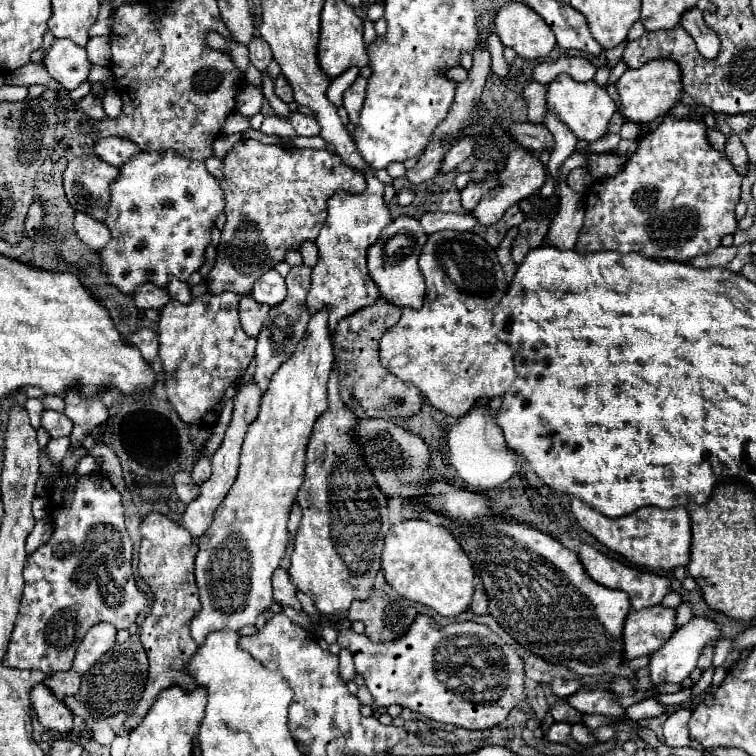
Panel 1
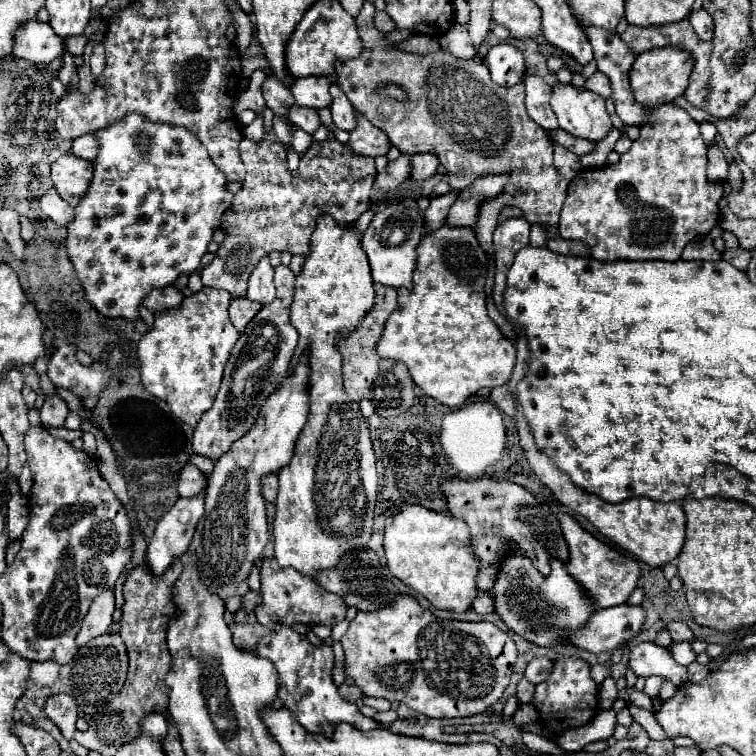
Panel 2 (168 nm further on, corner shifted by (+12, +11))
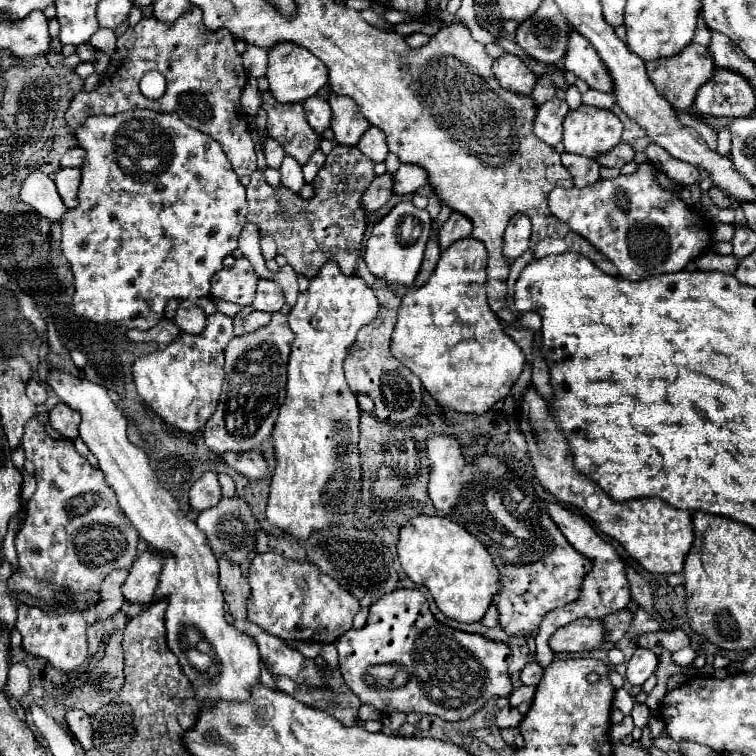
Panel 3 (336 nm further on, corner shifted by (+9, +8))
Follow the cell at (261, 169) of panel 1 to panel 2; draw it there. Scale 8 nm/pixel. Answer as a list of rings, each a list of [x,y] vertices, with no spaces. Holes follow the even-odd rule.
[[[242,138],[240,142],[240,158],[246,166],[246,178],[244,188],[234,196],[234,212],[228,212],[224,216],[224,232],[226,240],[222,242],[220,250],[216,252],[216,258],[210,266],[202,270],[202,284],[210,288],[220,288],[232,294],[232,298],[240,298],[246,294],[248,288],[248,276],[256,268],[258,260],[274,250],[278,252],[290,252],[298,256],[310,254],[310,236],[316,228],[316,222],[320,216],[328,214],[338,224],[348,226],[354,224],[362,212],[370,208],[370,190],[376,178],[376,166],[372,156],[362,156],[352,152],[348,144],[338,142],[336,138],[328,138],[324,142],[314,142],[314,146],[302,156],[298,176],[290,176],[286,170],[286,152],[280,148],[278,142],[252,142],[248,138]]]

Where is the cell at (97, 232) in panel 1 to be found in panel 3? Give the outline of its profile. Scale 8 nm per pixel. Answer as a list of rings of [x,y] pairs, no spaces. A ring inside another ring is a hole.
[[[35,171],[31,173],[23,187],[21,187],[21,199],[25,203],[29,203],[35,211],[39,211],[41,217],[57,223],[61,221],[61,217],[67,213],[67,207],[63,207],[57,187],[53,183],[53,179],[49,179],[47,175]]]

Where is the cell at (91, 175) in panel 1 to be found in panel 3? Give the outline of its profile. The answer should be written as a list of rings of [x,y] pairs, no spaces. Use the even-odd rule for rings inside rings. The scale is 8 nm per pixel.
[[[65,167],[59,169],[55,173],[55,185],[57,191],[63,199],[63,203],[67,207],[75,207],[77,205],[77,187],[79,187],[79,179],[81,179],[81,169],[73,169],[73,167]]]

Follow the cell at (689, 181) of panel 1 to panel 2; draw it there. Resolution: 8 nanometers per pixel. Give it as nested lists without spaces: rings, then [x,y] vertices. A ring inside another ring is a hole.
[[[664,104],[652,110],[650,114],[652,124],[646,124],[640,128],[640,138],[632,144],[630,152],[624,154],[620,158],[618,164],[602,168],[602,170],[584,170],[580,172],[568,186],[568,194],[560,212],[560,234],[566,236],[566,240],[580,240],[586,242],[592,248],[592,258],[600,260],[600,262],[616,262],[616,260],[634,260],[634,262],[642,262],[642,260],[664,260],[664,262],[676,262],[680,260],[680,254],[684,250],[684,246],[688,242],[692,242],[694,238],[706,236],[716,224],[718,224],[718,202],[722,198],[722,184],[710,184],[706,180],[706,164],[708,164],[708,150],[706,144],[700,136],[700,128],[698,124],[690,118],[690,114],[674,104]]]

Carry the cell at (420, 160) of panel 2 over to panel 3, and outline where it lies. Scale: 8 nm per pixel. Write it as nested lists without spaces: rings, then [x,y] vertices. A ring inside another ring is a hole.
[[[403,163],[393,177],[397,177],[393,189],[395,189],[395,193],[399,193],[399,195],[415,193],[419,187],[427,185],[427,173],[423,173],[421,167],[407,165],[407,163]]]

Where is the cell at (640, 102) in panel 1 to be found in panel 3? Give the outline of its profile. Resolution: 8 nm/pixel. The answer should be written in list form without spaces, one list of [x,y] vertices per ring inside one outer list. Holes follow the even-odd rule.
[[[689,43],[679,55],[673,55],[671,59],[655,59],[647,63],[647,75],[651,79],[651,83],[655,85],[655,89],[659,91],[659,95],[663,95],[673,109],[677,111],[685,111],[693,105],[695,93],[697,89],[711,79],[713,75],[713,57],[707,51],[707,47],[697,45],[697,43]]]

